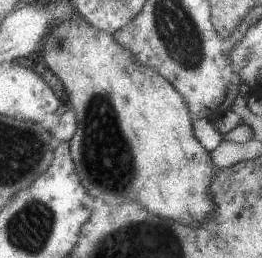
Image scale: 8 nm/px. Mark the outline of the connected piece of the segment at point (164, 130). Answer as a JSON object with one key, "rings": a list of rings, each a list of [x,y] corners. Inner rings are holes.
{"rings":[[[84,16],[63,19],[45,41],[44,59],[62,81],[69,95],[68,105],[77,113],[79,127],[70,139],[73,161],[76,161],[83,185],[98,202],[123,205],[125,202],[143,204],[153,213],[181,223],[199,223],[215,215],[217,205],[210,194],[217,165],[193,133],[193,117],[187,100],[161,73],[143,65],[139,57],[117,43],[114,34],[103,31]]]}

